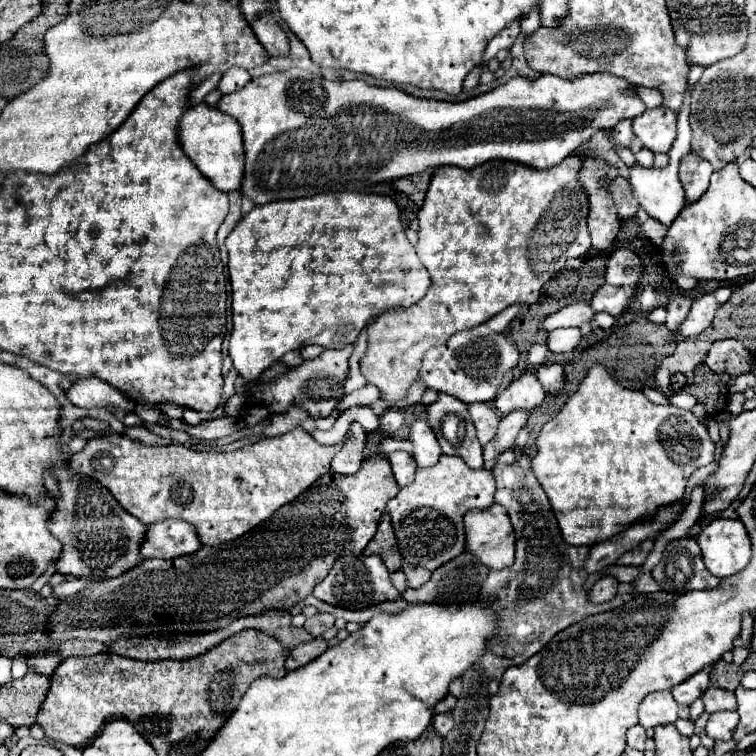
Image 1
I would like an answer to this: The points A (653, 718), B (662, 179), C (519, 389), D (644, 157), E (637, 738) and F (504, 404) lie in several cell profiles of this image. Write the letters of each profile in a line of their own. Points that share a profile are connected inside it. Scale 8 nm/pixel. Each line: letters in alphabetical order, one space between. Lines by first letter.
A
B
C F
D
E

